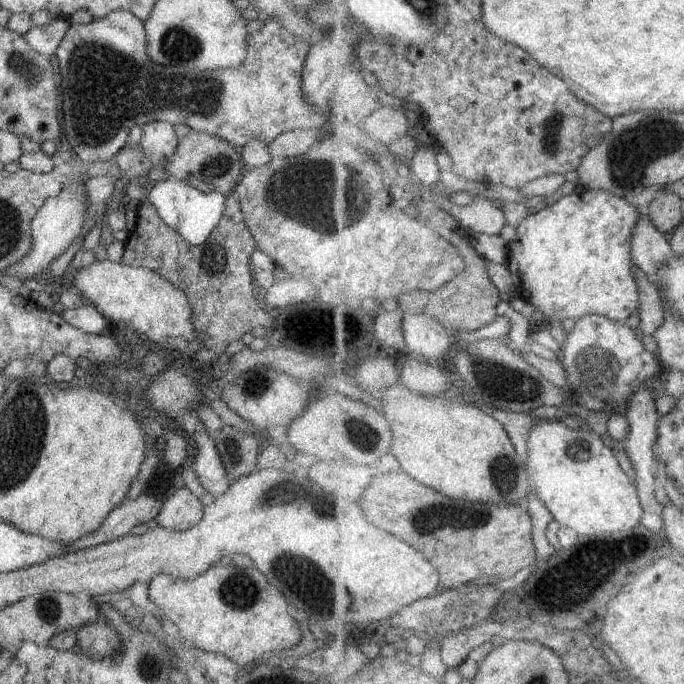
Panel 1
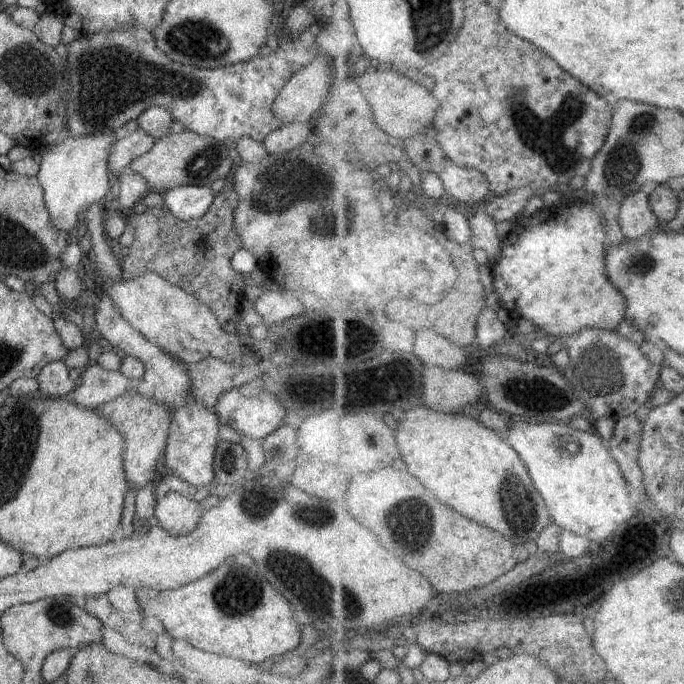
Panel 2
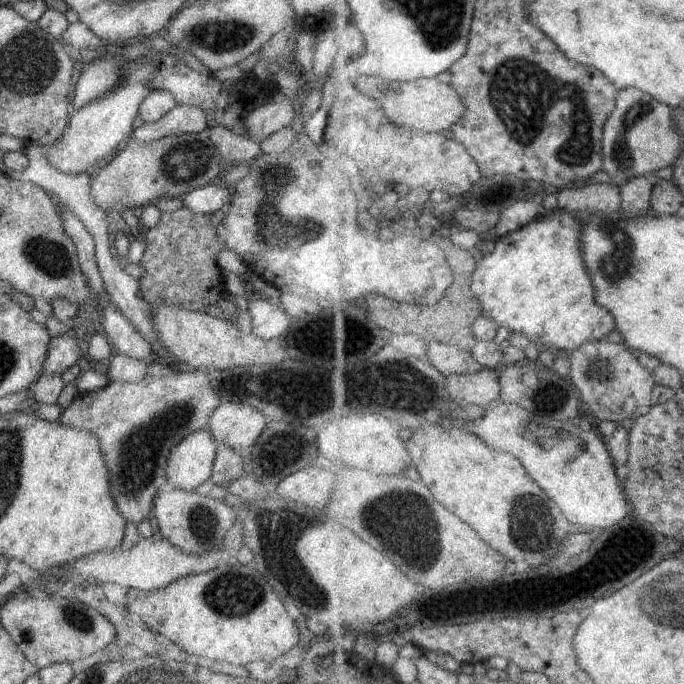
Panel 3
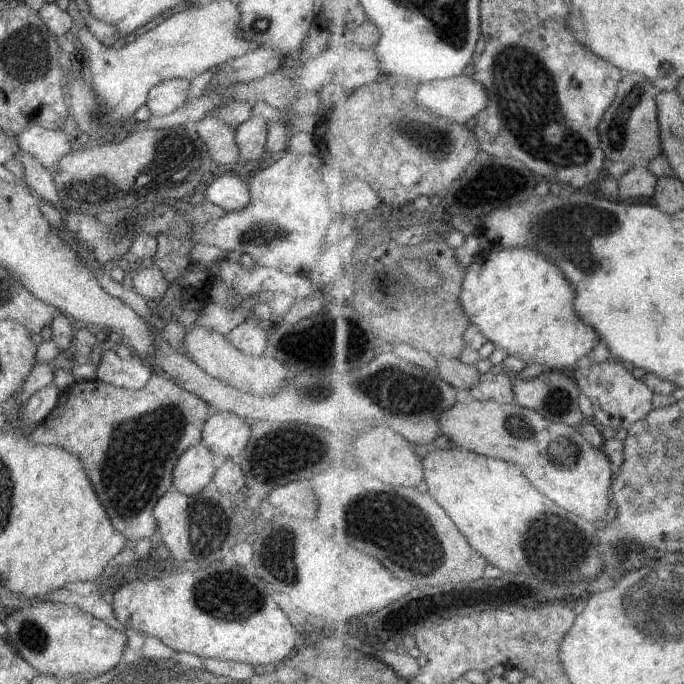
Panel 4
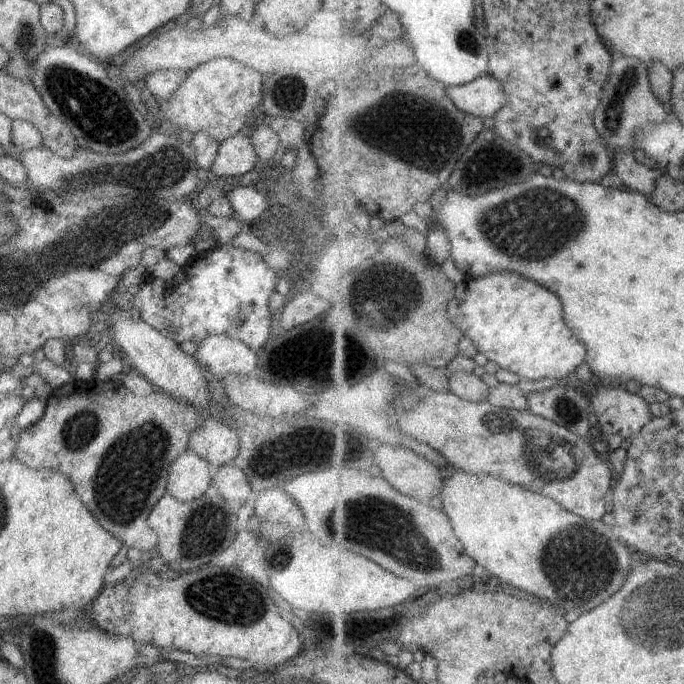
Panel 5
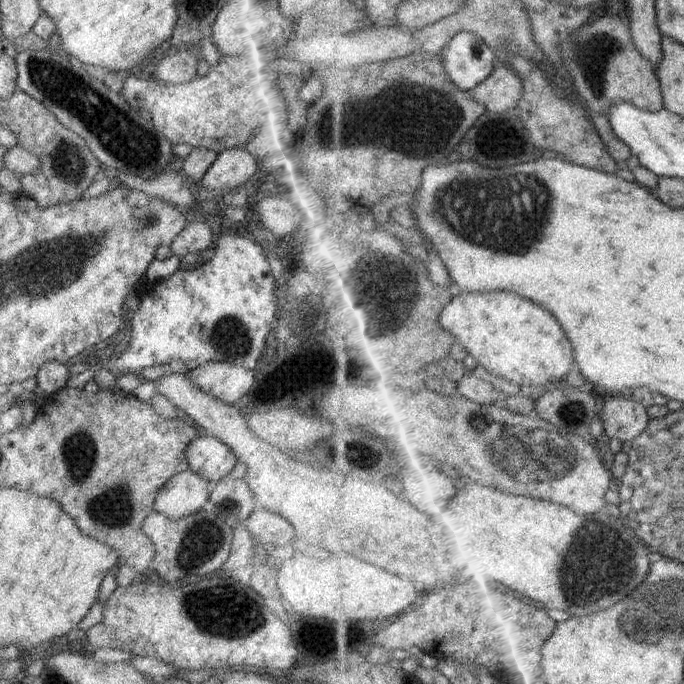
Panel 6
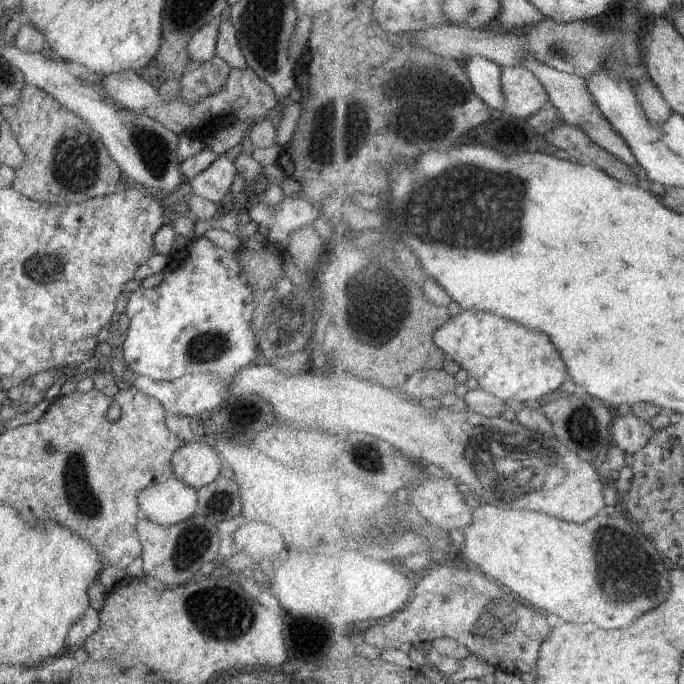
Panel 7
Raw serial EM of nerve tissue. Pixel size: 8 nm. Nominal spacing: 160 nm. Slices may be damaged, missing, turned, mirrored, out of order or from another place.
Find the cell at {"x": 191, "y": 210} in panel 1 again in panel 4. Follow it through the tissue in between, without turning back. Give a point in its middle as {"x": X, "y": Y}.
{"x": 231, "y": 194}

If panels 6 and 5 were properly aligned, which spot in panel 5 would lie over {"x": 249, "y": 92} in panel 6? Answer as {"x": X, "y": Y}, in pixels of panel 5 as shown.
{"x": 244, "y": 88}

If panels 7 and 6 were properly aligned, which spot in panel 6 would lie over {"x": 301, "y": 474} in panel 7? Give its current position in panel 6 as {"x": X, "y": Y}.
{"x": 303, "y": 479}

